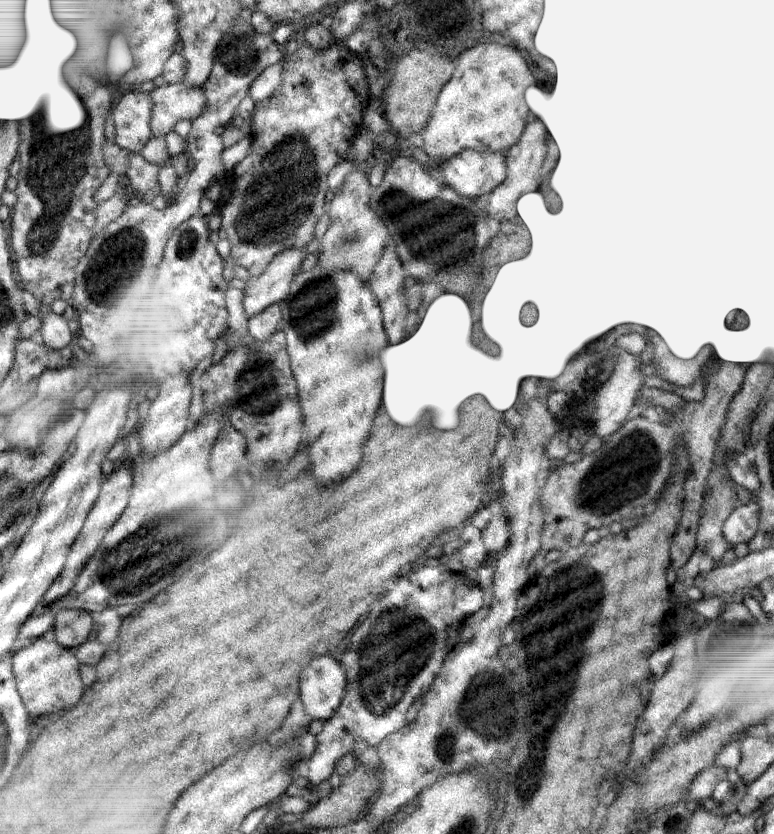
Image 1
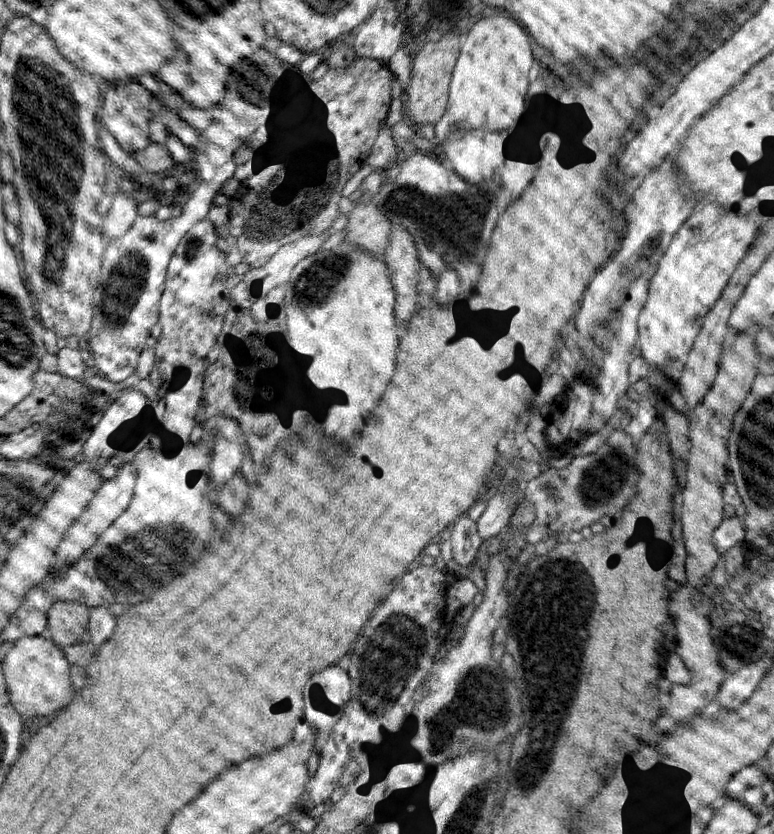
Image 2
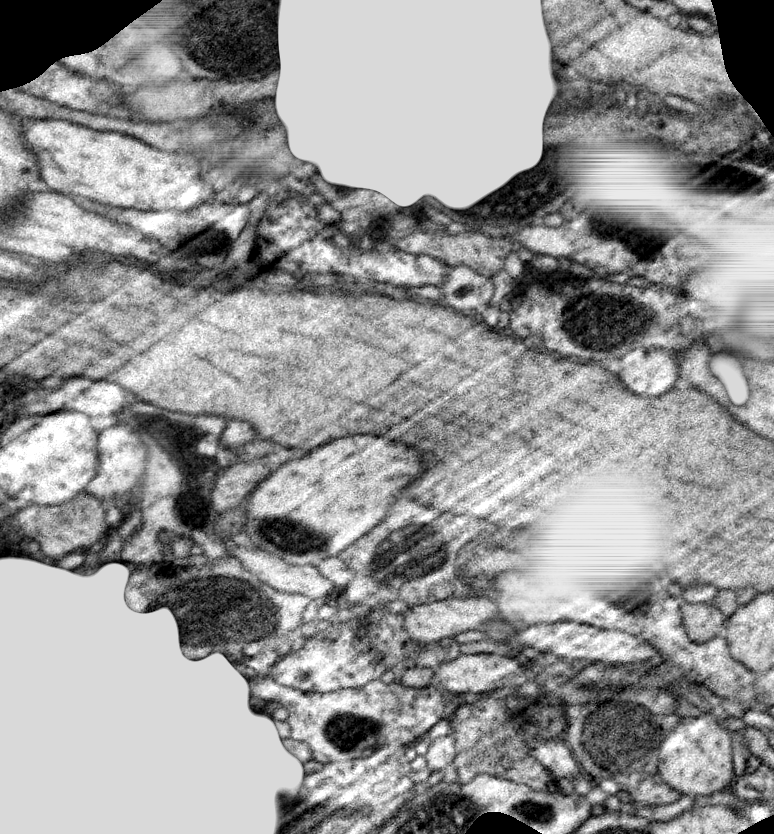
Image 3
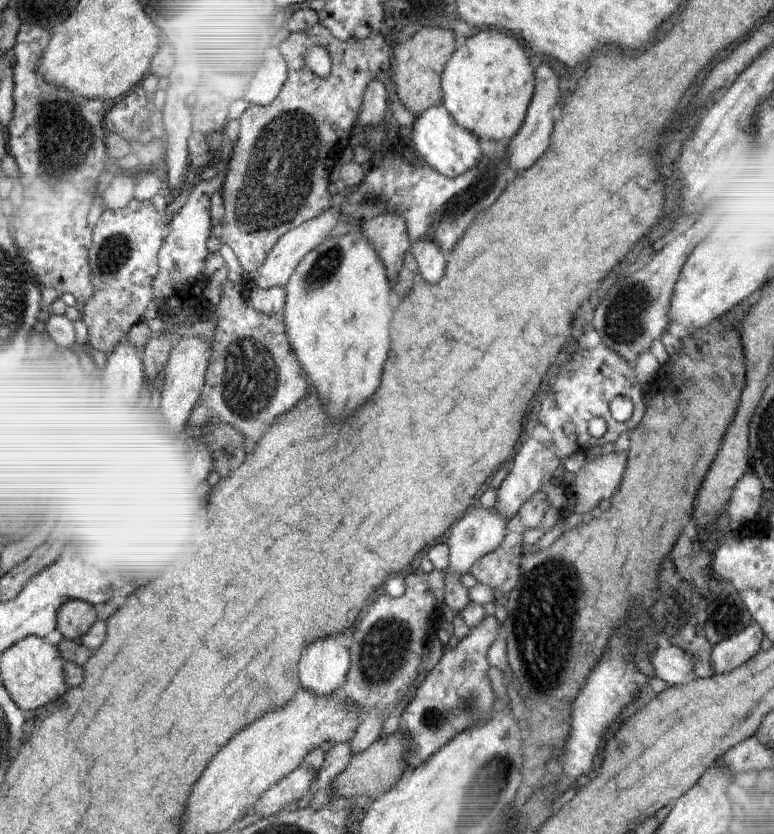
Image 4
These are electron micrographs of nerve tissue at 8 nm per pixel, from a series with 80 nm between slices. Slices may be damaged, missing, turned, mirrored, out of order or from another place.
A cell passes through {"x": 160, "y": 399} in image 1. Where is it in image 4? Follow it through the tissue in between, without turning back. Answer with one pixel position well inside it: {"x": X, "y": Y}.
{"x": 186, "y": 371}

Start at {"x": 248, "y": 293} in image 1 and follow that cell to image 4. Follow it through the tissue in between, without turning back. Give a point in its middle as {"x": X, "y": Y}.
{"x": 282, "y": 262}

